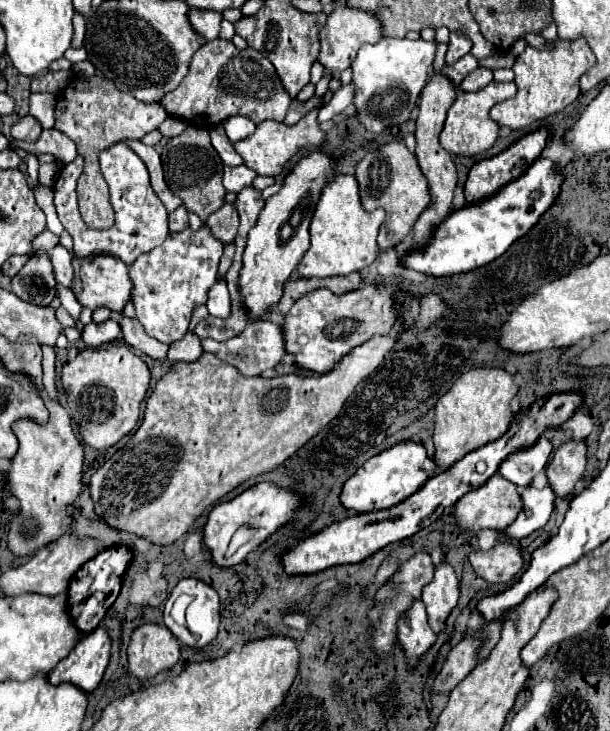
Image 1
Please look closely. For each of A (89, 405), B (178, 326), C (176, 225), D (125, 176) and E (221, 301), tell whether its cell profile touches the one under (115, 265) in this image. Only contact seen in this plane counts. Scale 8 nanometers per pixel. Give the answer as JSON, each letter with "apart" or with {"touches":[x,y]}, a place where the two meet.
{"A":"apart","B":{"touches":[131,283]},"C":"apart","D":{"touches":[105,254]},"E":"apart"}

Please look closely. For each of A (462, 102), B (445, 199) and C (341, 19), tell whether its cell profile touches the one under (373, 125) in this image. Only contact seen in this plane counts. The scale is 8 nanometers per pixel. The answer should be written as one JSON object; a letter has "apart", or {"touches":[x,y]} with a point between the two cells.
{"A":"apart","B":{"touches":[423,87]},"C":{"touches":[362,46]}}

